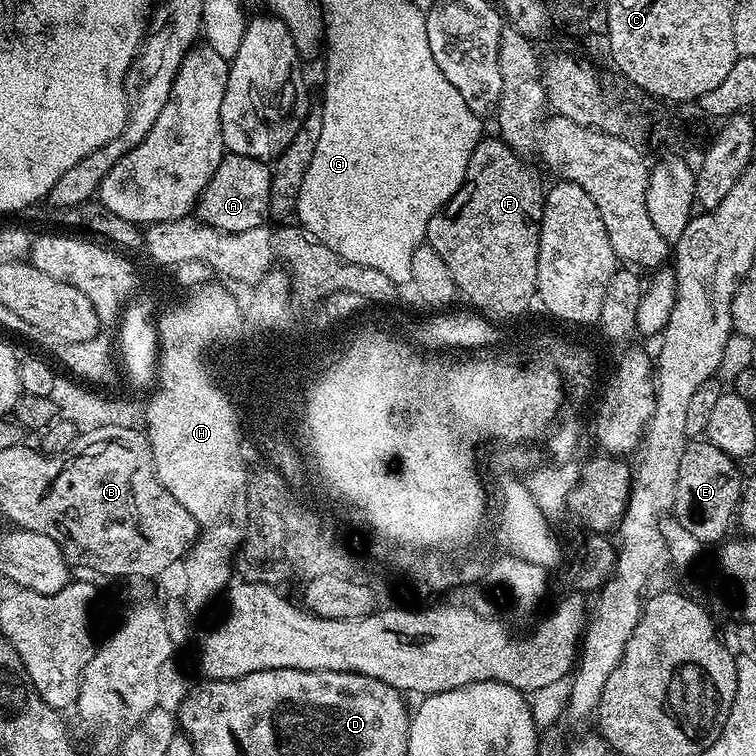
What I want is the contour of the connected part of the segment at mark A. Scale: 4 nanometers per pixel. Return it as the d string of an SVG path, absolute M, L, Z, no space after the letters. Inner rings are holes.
M228 152L220 164L215 165L211 171L212 177L204 193L198 201L198 216L204 223L223 232L241 232L251 228L261 227L265 223L264 216L269 215L268 203L271 194L272 169L267 163L258 158L243 156L237 152Z

